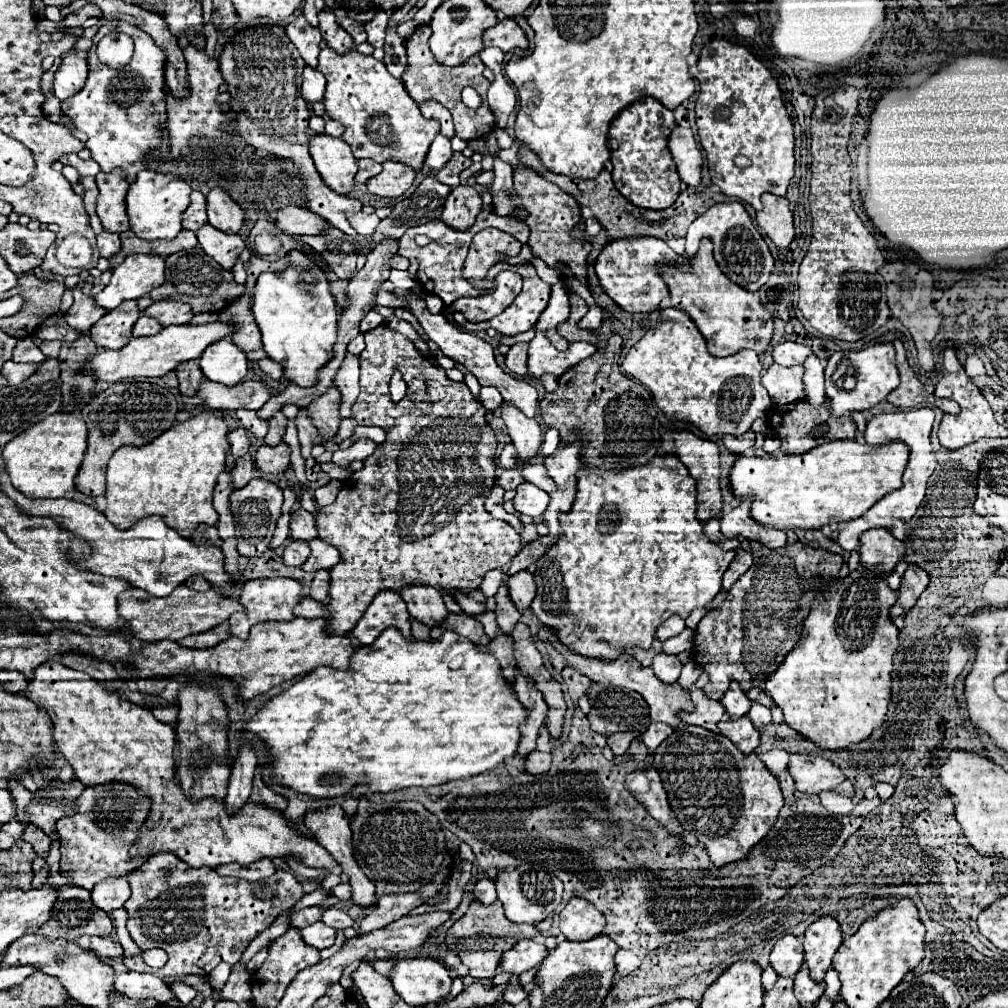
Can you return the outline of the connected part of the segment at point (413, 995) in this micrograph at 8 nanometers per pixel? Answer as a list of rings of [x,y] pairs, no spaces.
[[[397,959],[391,983],[409,1005],[427,1005],[445,999],[451,991],[449,971],[435,959]]]

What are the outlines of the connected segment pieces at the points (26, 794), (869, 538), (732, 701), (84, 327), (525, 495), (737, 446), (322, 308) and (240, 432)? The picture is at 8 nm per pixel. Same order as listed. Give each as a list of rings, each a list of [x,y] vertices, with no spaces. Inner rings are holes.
[[[26,789],[14,790],[12,791],[12,797],[15,799],[15,805],[17,807],[17,819],[21,823],[27,823],[27,815],[25,815],[25,808],[33,799],[32,793]]]
[[[877,527],[861,535],[861,547],[859,547],[861,563],[867,569],[875,571],[877,575],[893,571],[903,553],[905,553],[903,541],[895,539],[887,529]]]
[[[731,681],[731,685],[729,685],[727,693],[723,695],[721,703],[723,703],[723,707],[725,707],[725,711],[729,713],[731,719],[739,719],[739,717],[747,715],[749,707],[751,707],[751,701],[747,699],[745,691],[741,689],[741,685],[737,681]]]
[[[79,283],[79,285],[73,289],[75,301],[73,301],[71,309],[67,311],[67,323],[69,323],[71,329],[77,329],[77,331],[81,331],[81,333],[89,333],[89,329],[91,329],[107,311],[103,311],[101,307],[97,307],[91,297],[83,295],[83,293],[81,293],[81,285],[83,285],[83,283]]]
[[[521,483],[517,487],[517,495],[515,495],[515,509],[523,515],[529,517],[539,517],[545,513],[549,505],[549,493],[545,493],[543,489],[535,487],[533,483]]]
[[[749,431],[745,435],[723,435],[723,445],[731,451],[731,453],[737,453],[737,455],[743,455],[749,447],[753,447],[755,443],[755,435]]]
[[[291,251],[291,265],[283,269],[281,273],[261,273],[255,285],[253,293],[253,317],[261,329],[263,335],[263,349],[267,351],[269,359],[281,363],[285,367],[285,379],[301,385],[311,387],[317,383],[317,369],[323,367],[331,359],[331,347],[335,343],[335,323],[337,323],[337,309],[335,299],[329,291],[327,275],[319,265],[313,263],[313,259],[301,251]]]
[[[237,427],[229,433],[229,443],[231,443],[231,453],[235,457],[241,457],[243,453],[249,451],[249,437],[247,437],[247,431]]]

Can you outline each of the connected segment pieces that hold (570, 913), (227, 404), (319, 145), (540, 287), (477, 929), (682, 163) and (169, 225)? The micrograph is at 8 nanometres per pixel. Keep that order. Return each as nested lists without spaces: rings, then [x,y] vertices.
[[[573,897],[559,915],[559,927],[569,941],[587,941],[603,933],[605,917],[593,907],[593,903]]]
[[[245,379],[237,387],[225,387],[223,383],[203,381],[197,389],[197,397],[209,409],[261,409],[269,399],[269,389],[259,381]]]
[[[313,133],[309,139],[309,151],[323,181],[341,195],[349,193],[357,173],[357,163],[349,145],[339,137]]]
[[[495,263],[495,265],[489,269],[489,275],[486,277],[487,280],[494,280],[495,275],[497,275],[499,271],[505,271],[505,269],[511,269],[511,271],[515,271],[515,273],[519,273],[519,275],[523,277],[523,291],[515,297],[515,301],[513,301],[513,303],[511,303],[503,313],[499,313],[499,315],[495,315],[493,319],[483,321],[483,323],[471,323],[471,321],[467,321],[461,313],[453,313],[453,321],[455,321],[459,327],[463,327],[465,331],[483,331],[483,329],[487,329],[487,327],[493,327],[493,329],[497,329],[501,335],[517,335],[517,333],[523,333],[523,331],[535,327],[539,315],[541,315],[541,313],[545,311],[545,307],[549,305],[551,285],[541,281],[541,277],[537,275],[537,271],[535,271],[535,267],[533,267],[531,263],[521,263],[521,265]]]
[[[499,899],[495,903],[491,903],[489,907],[483,907],[479,901],[473,901],[469,905],[469,911],[461,919],[457,919],[453,923],[453,927],[447,931],[445,945],[459,955],[463,965],[469,967],[471,977],[483,979],[483,977],[495,977],[503,951],[513,947],[519,939],[533,939],[537,935],[539,935],[539,931],[535,929],[535,925],[511,923],[503,915],[503,907],[501,907]]]
[[[677,125],[669,135],[669,151],[677,165],[677,173],[685,185],[697,187],[701,181],[703,155],[695,143],[693,131],[689,127]]]
[[[145,169],[137,173],[135,183],[127,191],[127,215],[131,231],[145,239],[173,239],[181,231],[181,213],[189,207],[191,185],[173,173],[159,173]]]

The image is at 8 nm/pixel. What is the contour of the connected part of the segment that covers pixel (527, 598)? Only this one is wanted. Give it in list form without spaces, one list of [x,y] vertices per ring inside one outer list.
[[[525,569],[525,571],[519,571],[519,573],[511,575],[507,579],[507,587],[509,587],[509,595],[511,595],[511,601],[515,603],[515,607],[519,611],[525,611],[531,605],[533,597],[535,597],[533,573],[529,573]]]

